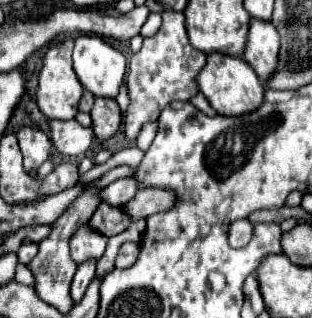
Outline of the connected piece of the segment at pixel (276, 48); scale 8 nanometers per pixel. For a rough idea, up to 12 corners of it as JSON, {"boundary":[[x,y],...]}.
{"boundary":[[252,20],[244,60],[262,82],[274,76],[280,36]]}

